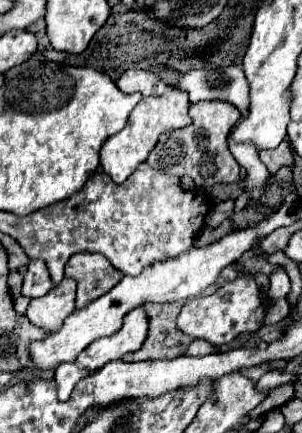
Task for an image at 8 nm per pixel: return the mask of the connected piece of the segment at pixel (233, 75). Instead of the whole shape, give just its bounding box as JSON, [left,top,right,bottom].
[175,66,249,116]

